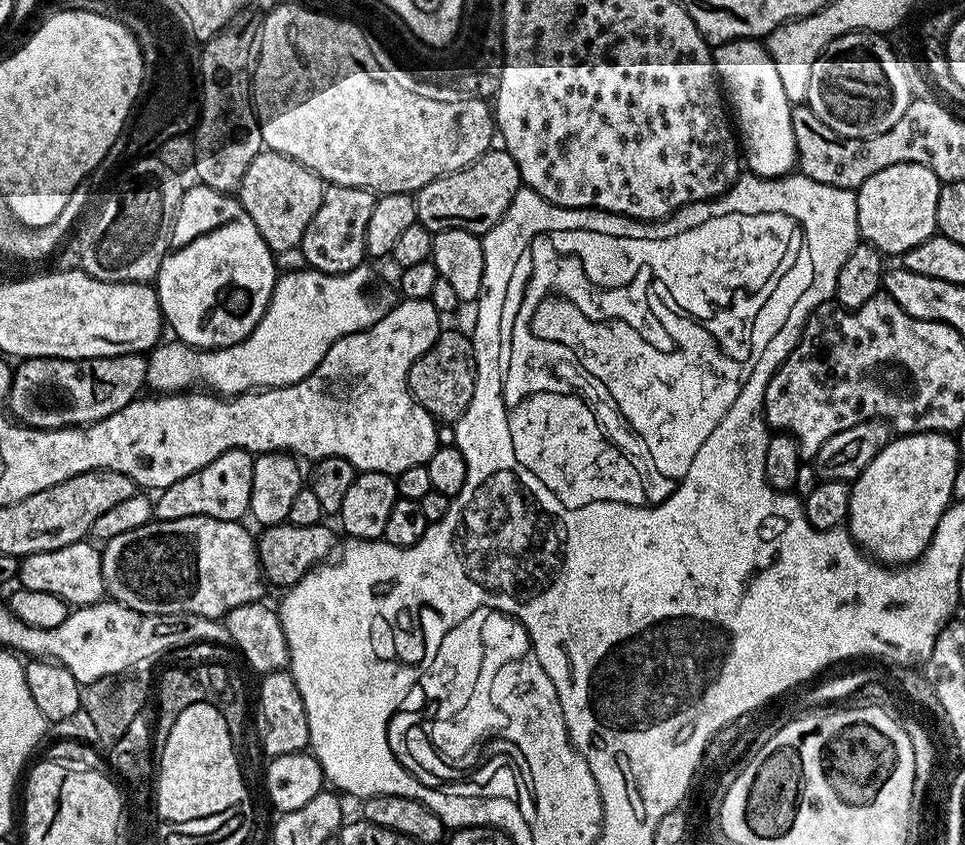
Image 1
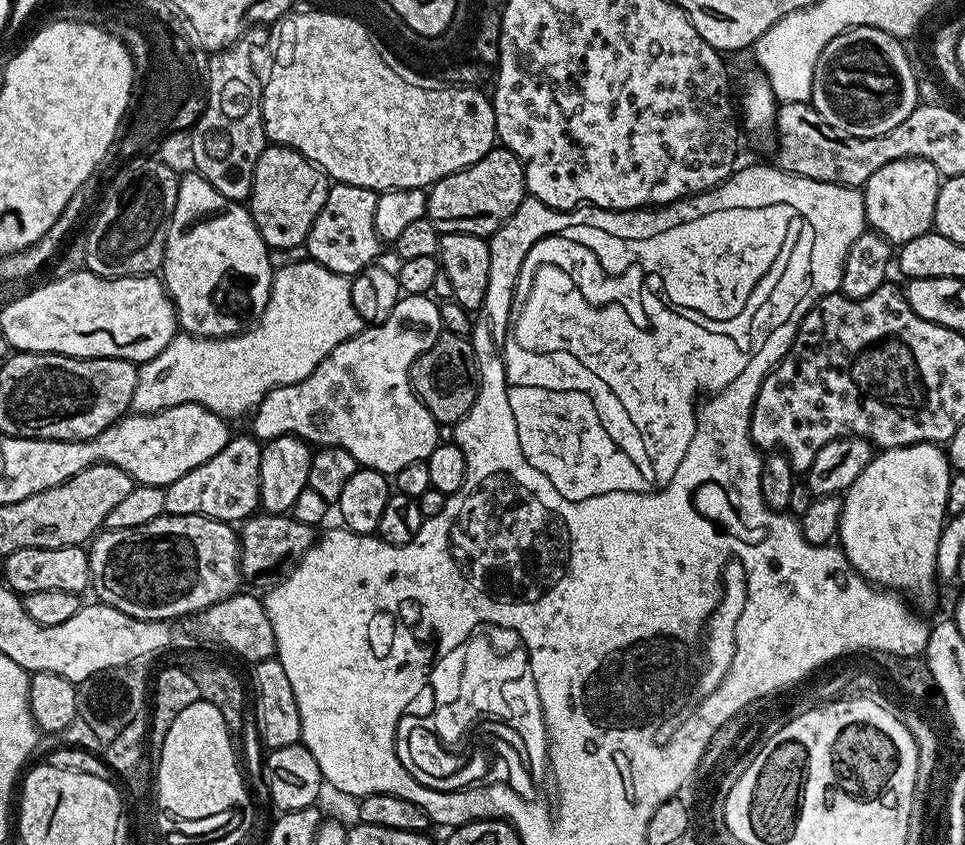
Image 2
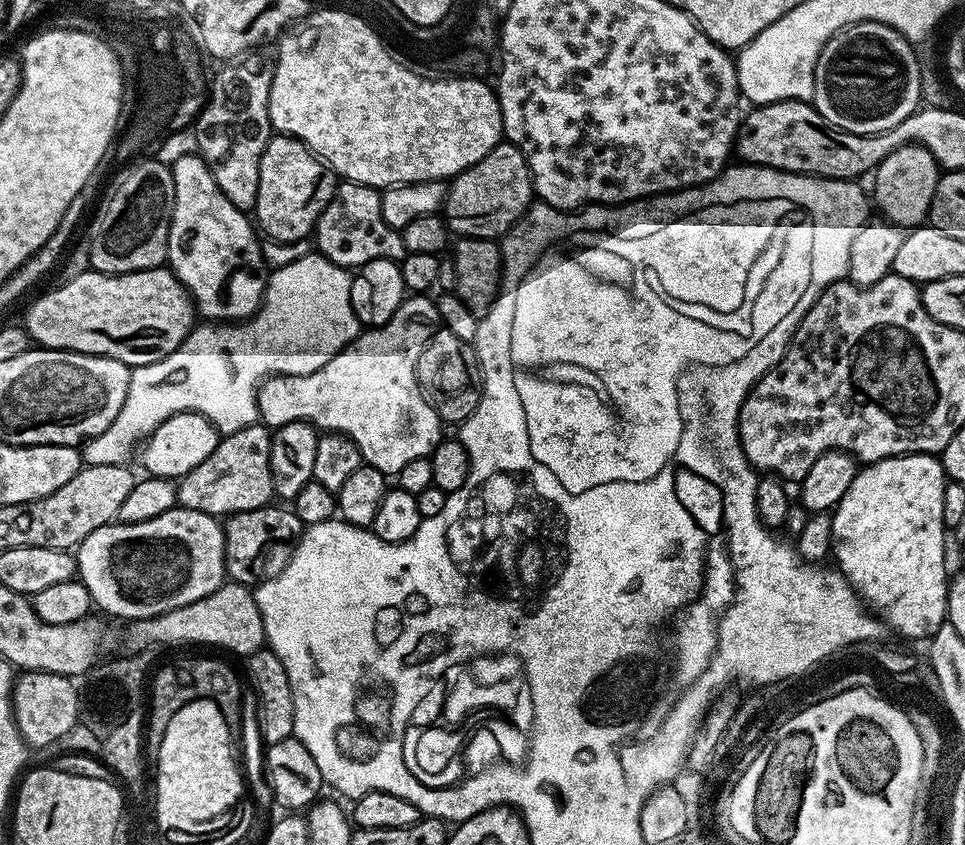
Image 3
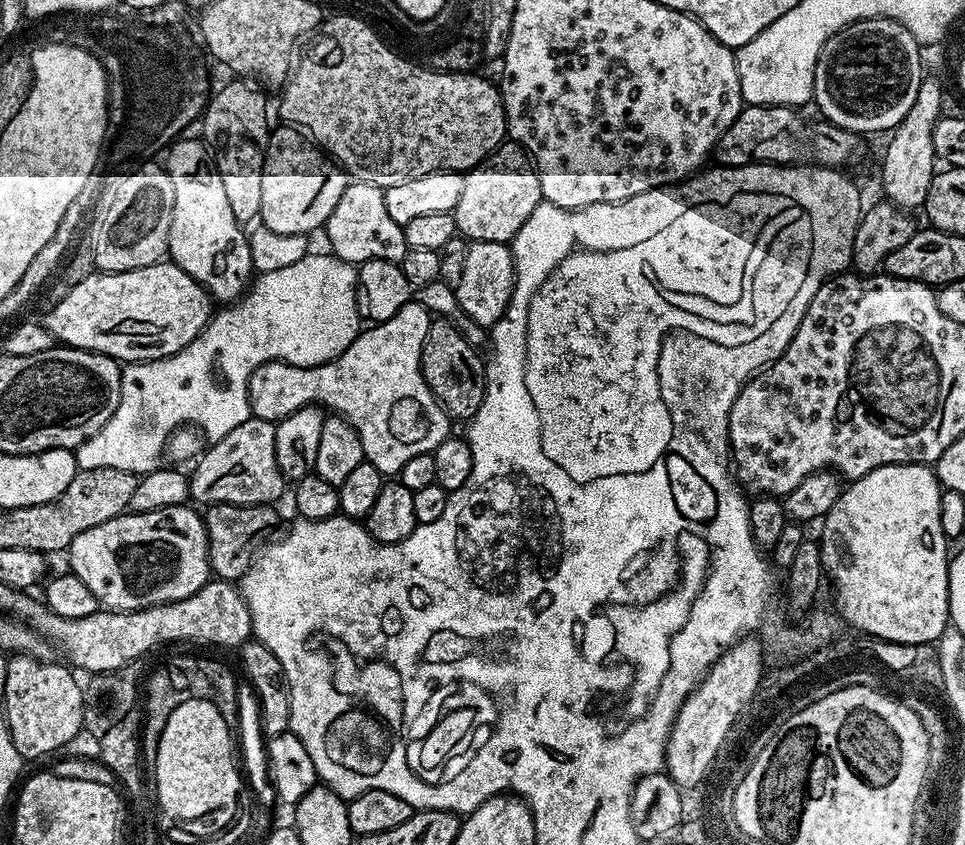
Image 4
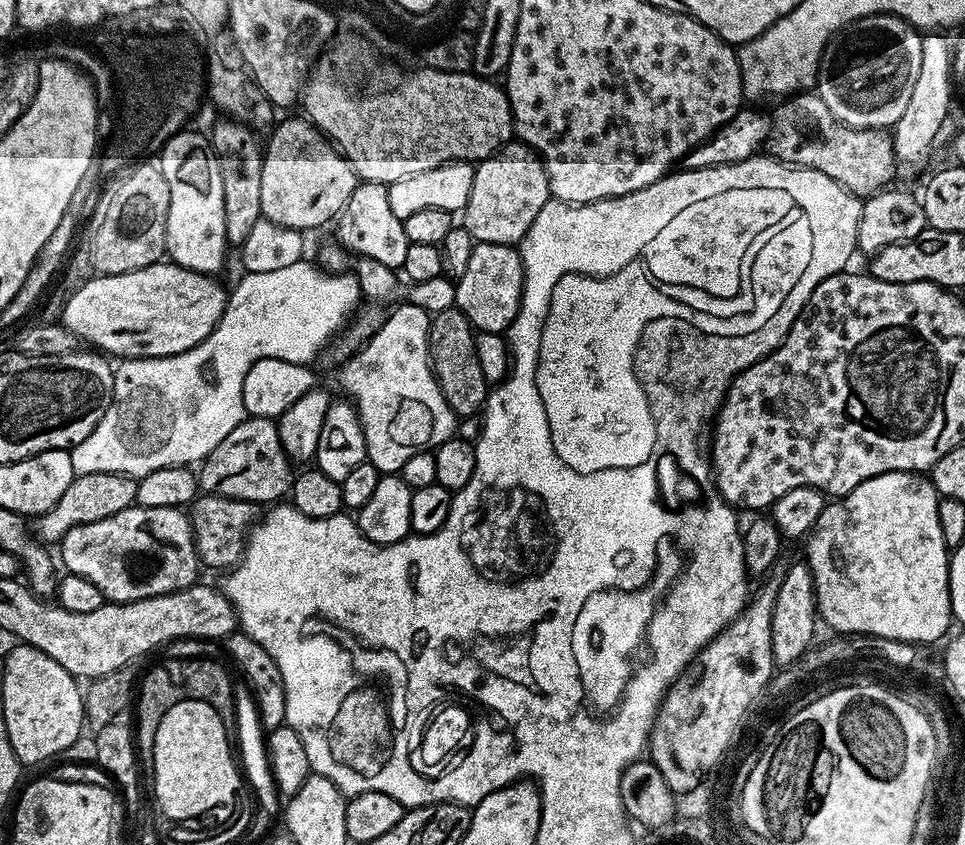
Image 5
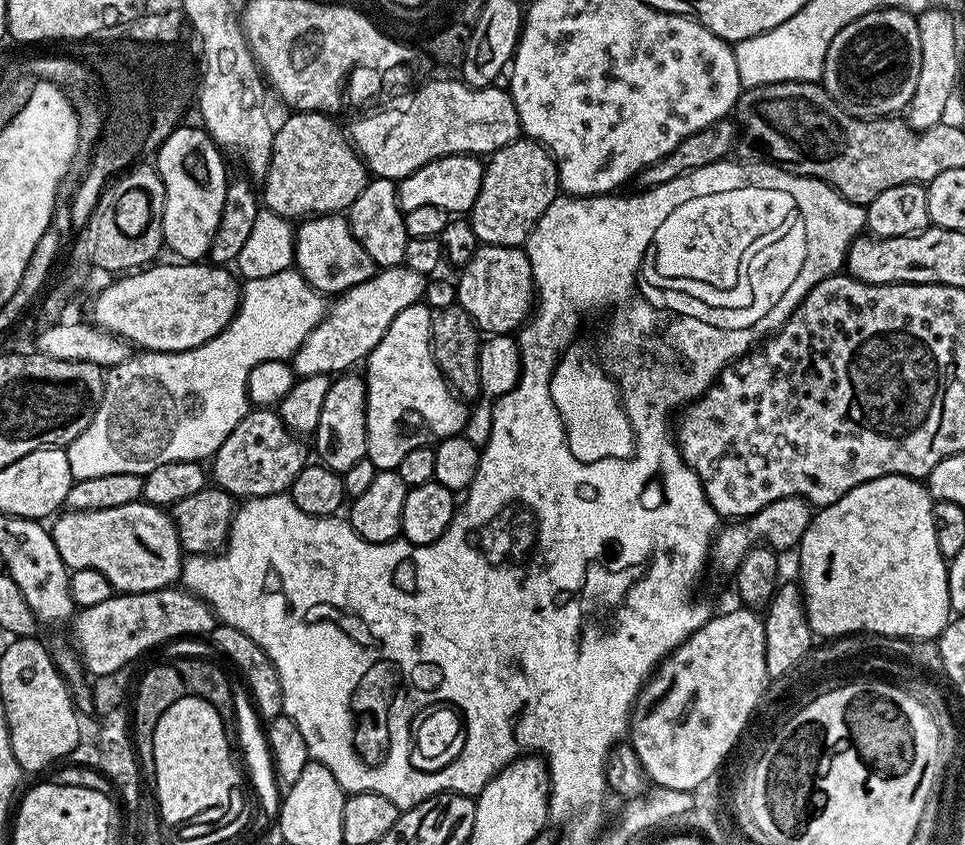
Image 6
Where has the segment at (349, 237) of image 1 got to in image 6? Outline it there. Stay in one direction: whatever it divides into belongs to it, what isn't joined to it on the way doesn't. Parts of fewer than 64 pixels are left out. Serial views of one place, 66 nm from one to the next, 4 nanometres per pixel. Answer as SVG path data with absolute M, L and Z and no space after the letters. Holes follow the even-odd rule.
M381 176L369 179L362 194L358 194L358 198L354 198L354 202L346 209L346 219L354 238L358 238L358 246L362 246L366 254L370 254L377 269L403 265L409 238L404 213L400 206L397 181Z

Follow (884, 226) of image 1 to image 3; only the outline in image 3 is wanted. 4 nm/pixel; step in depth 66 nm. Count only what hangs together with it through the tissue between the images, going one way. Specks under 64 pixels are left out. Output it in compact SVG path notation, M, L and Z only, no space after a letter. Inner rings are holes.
M915 142L902 144L874 170L876 185L873 186L871 195L874 197L875 207L877 204L884 211L881 212L883 219L890 220L905 230L923 225L929 219L934 190L941 175L940 165L924 149L924 145Z

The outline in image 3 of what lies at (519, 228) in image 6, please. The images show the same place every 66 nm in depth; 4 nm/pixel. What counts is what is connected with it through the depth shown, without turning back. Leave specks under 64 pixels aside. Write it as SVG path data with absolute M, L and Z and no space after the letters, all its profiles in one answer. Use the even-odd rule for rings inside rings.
M501 142L497 144L494 150L490 150L490 154L486 154L486 158L482 158L473 168L461 172L459 176L451 181L446 192L446 202L454 202L454 208L456 208L458 216L449 218L446 222L454 222L451 231L461 237L496 240L511 230L512 225L528 211L533 200L532 173L528 171L528 163L524 160L524 155L515 144Z

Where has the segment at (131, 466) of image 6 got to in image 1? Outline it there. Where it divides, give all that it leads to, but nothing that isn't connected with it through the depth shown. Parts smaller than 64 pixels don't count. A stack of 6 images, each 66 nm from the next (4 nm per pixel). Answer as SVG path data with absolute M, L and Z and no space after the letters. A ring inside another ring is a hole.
M361 266L343 272L337 276L331 276L325 272L318 272L315 270L303 270L304 272L288 272L285 274L277 275L276 285L272 291L272 300L268 303L266 314L262 314L262 318L258 322L258 326L254 326L254 330L242 342L238 342L229 348L191 348L188 344L181 344L179 342L161 342L147 353L146 359L148 362L148 369L146 370L146 384L150 389L153 388L153 393L156 394L171 394L174 392L182 392L185 390L192 390L199 386L201 389L207 390L213 394L219 394L221 397L227 398L230 396L240 396L243 392L250 392L253 390L263 390L266 388L281 388L282 386L290 386L294 382L298 382L302 378L306 378L318 366L318 362L322 362L322 358L326 354L326 350L330 350L330 346L334 346L334 342L338 338L342 338L346 334L354 334L355 332L362 331L363 328L368 328L374 322L378 322L382 313L385 311L386 304L380 300L375 300L374 297L368 293L368 283L372 280L372 272L368 266Z

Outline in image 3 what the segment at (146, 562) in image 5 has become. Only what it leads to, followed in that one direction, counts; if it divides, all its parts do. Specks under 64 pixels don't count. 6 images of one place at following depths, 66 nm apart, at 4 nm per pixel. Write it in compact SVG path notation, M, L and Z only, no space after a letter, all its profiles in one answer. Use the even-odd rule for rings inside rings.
M171 508L146 522L98 526L75 549L78 578L90 590L97 609L123 622L168 613L212 594L225 583L225 534L215 516L189 508Z

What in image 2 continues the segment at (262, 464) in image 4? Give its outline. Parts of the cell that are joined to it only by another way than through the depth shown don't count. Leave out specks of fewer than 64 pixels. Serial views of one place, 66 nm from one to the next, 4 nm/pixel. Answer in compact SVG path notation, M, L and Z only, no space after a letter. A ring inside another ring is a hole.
M251 434L233 435L214 458L202 462L202 466L194 466L190 474L182 474L173 484L164 488L166 498L165 513L170 515L204 515L211 519L227 522L243 522L260 508L260 467L262 466L261 441Z

